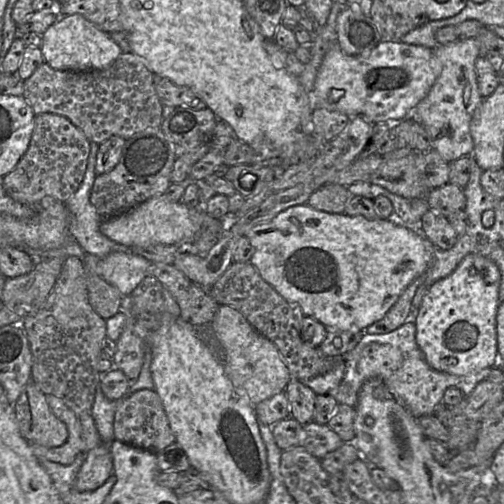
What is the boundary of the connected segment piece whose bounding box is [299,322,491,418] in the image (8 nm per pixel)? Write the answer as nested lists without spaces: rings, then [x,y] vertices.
[[[405,322],[387,334],[365,332],[352,350],[336,357],[341,359],[330,371],[299,381],[311,388],[316,395],[330,395],[339,404],[355,407],[362,385],[371,378],[379,377],[415,418],[433,414],[435,407],[442,402],[445,390],[449,387],[455,387],[464,396],[468,396],[491,371],[491,368],[484,368],[476,373],[457,376],[433,369],[416,342],[415,322]]]

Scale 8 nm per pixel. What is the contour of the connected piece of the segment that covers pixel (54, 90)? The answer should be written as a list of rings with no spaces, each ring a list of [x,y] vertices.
[[[124,53],[104,70],[83,72],[63,71],[52,68],[44,62],[23,81],[23,97],[32,107],[35,115],[53,113],[68,118],[79,128],[90,142],[103,143],[112,136],[121,136],[126,141],[134,134],[147,128],[160,127],[163,121],[162,104],[154,88],[154,73],[134,53]]]

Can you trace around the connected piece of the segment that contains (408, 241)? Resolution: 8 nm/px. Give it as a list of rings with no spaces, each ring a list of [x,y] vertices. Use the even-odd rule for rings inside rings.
[[[308,204],[290,207],[277,214],[270,221],[255,225],[247,232],[246,237],[249,238],[254,248],[250,263],[257,269],[263,280],[270,284],[287,302],[299,305],[306,316],[318,320],[326,328],[364,332],[368,326],[386,315],[414,279],[427,271],[433,261],[435,250],[438,249],[422,234],[422,229],[419,226],[399,225],[388,218],[368,220],[364,216],[327,213],[316,210]]]

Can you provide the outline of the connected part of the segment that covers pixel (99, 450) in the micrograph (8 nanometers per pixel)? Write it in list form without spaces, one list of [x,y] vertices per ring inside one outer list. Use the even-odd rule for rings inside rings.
[[[100,445],[85,454],[83,465],[73,484],[77,491],[96,490],[113,474],[113,460],[109,445]]]

